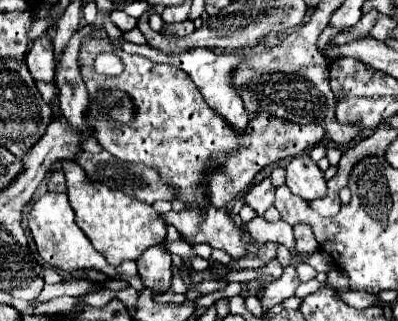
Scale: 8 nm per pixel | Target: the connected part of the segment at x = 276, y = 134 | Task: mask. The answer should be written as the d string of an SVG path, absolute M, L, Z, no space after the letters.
M89 39L79 49L79 71L89 99L95 99L99 89L119 89L127 93L135 105L129 123L117 123L105 117L95 119L95 137L99 145L125 163L141 163L155 169L161 181L173 187L175 197L187 207L227 207L247 193L253 177L261 169L279 159L303 155L325 137L323 125L299 125L273 117L267 111L255 113L245 133L239 133L205 103L187 73L171 65L153 63L143 55L129 55L123 51L119 53L125 65L121 75L109 77L93 73L85 79L85 55L99 53L105 53L103 39Z

